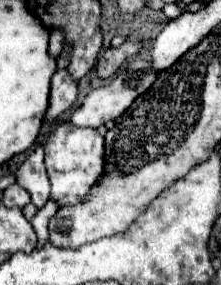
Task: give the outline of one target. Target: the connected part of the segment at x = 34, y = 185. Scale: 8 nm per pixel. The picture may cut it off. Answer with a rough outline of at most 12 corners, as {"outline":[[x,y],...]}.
{"outline":[[42,147],[16,171],[18,185],[42,209],[50,199],[50,181]]}

